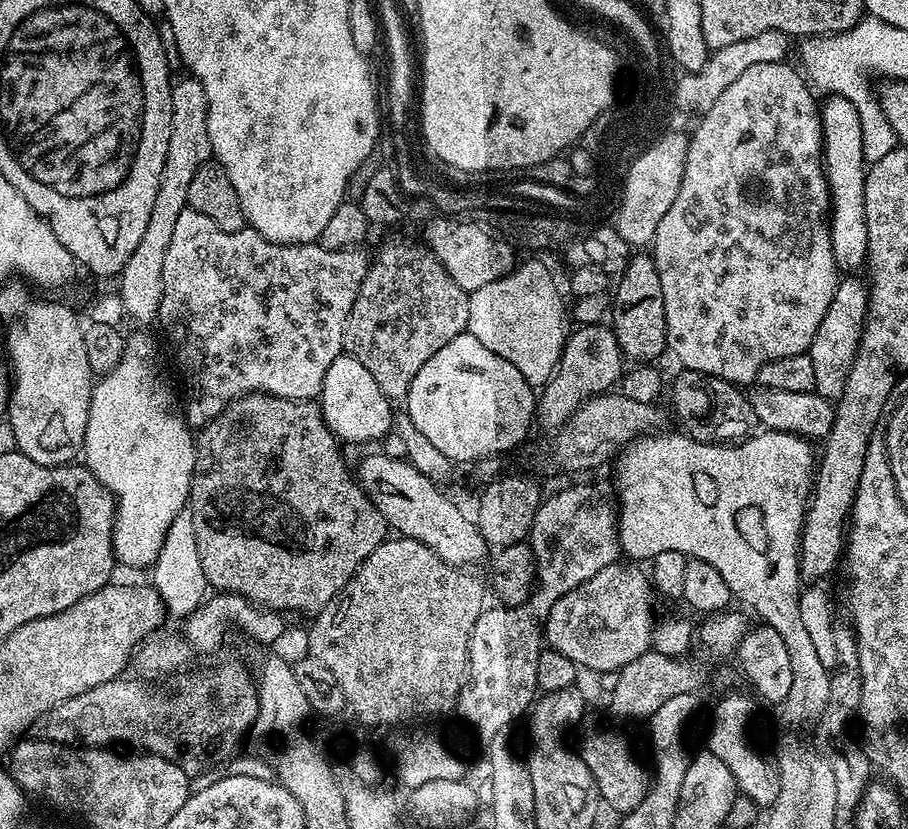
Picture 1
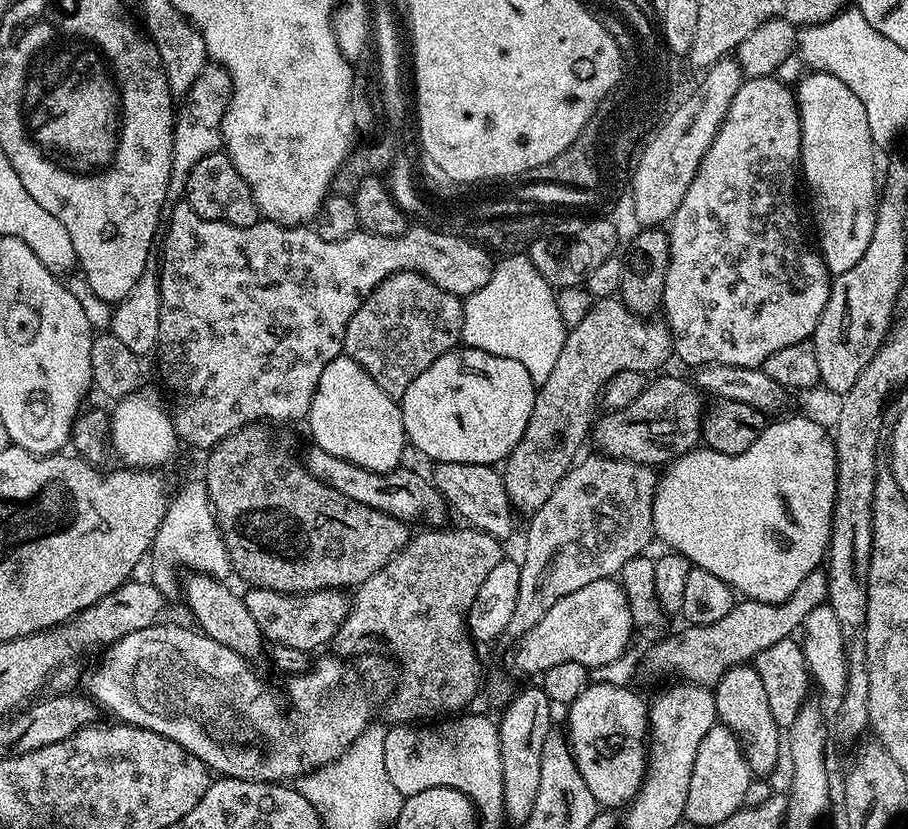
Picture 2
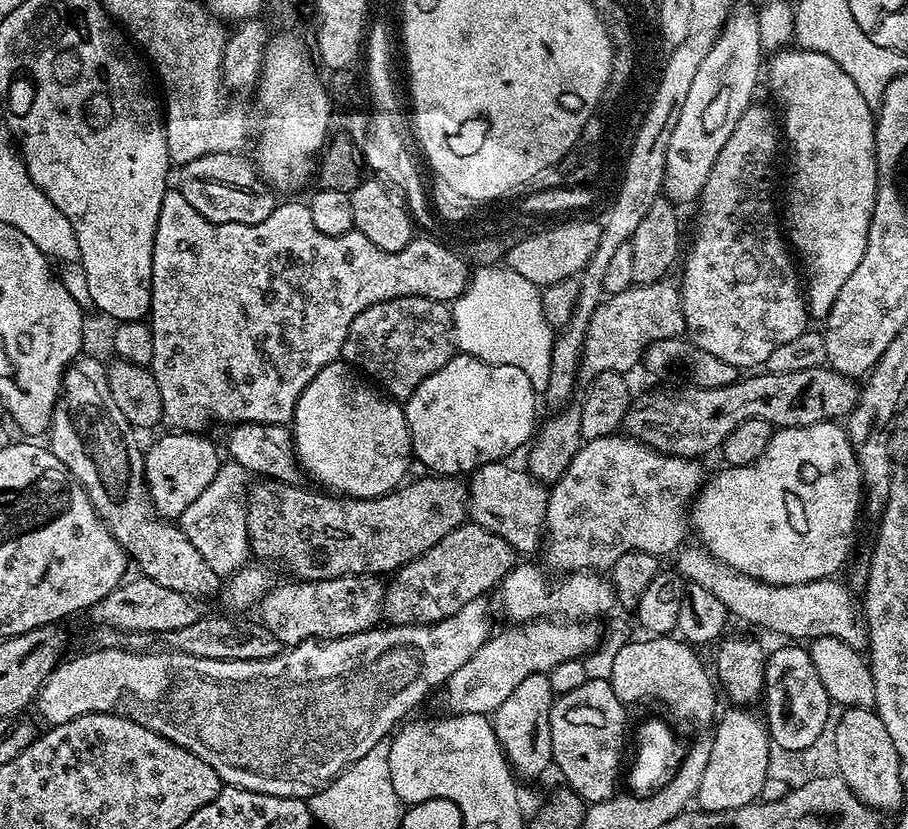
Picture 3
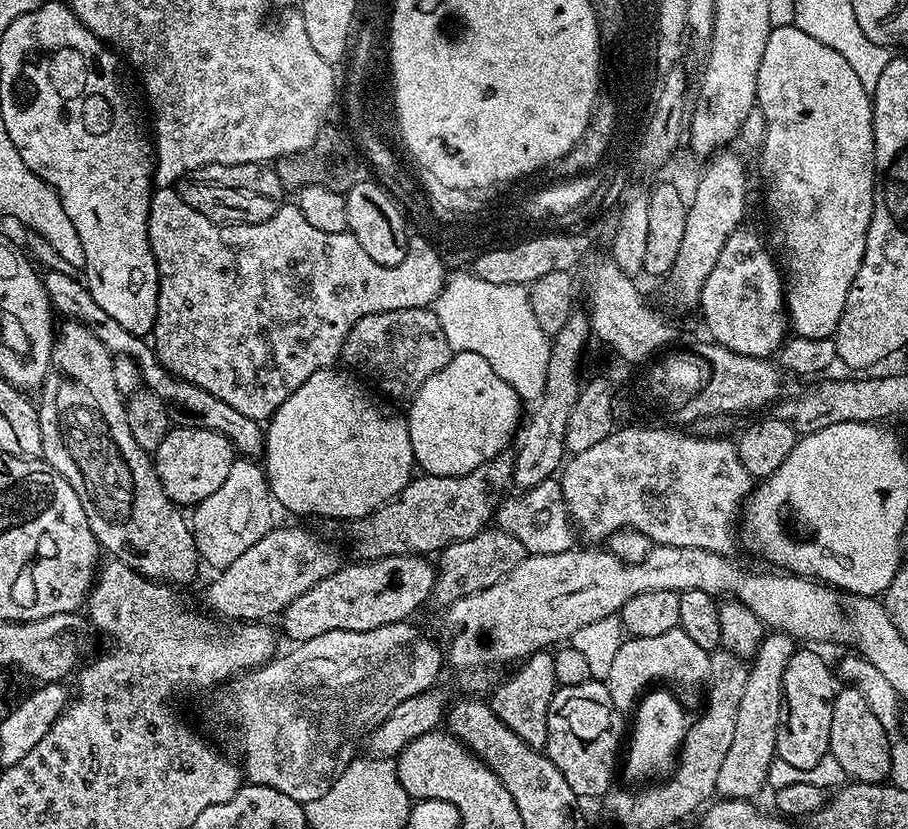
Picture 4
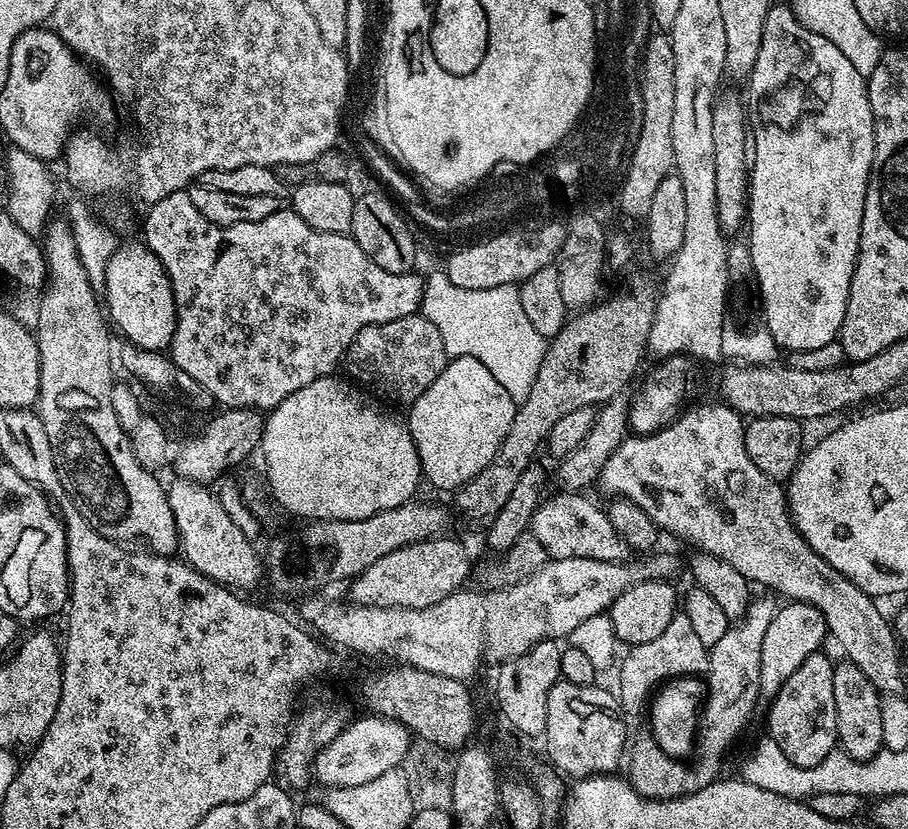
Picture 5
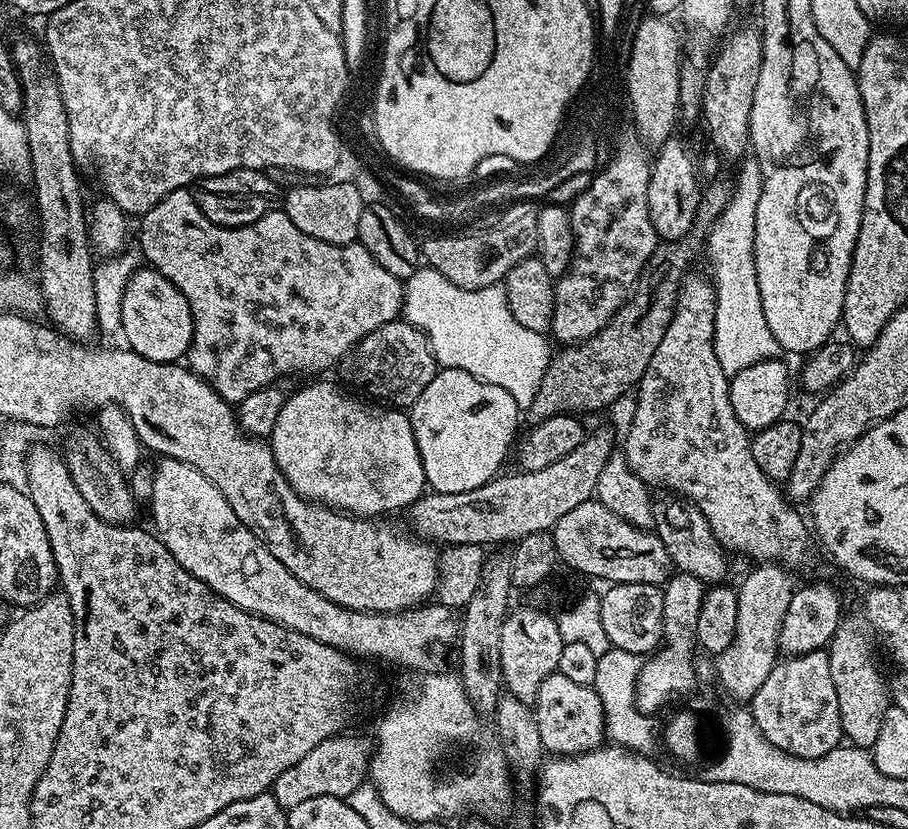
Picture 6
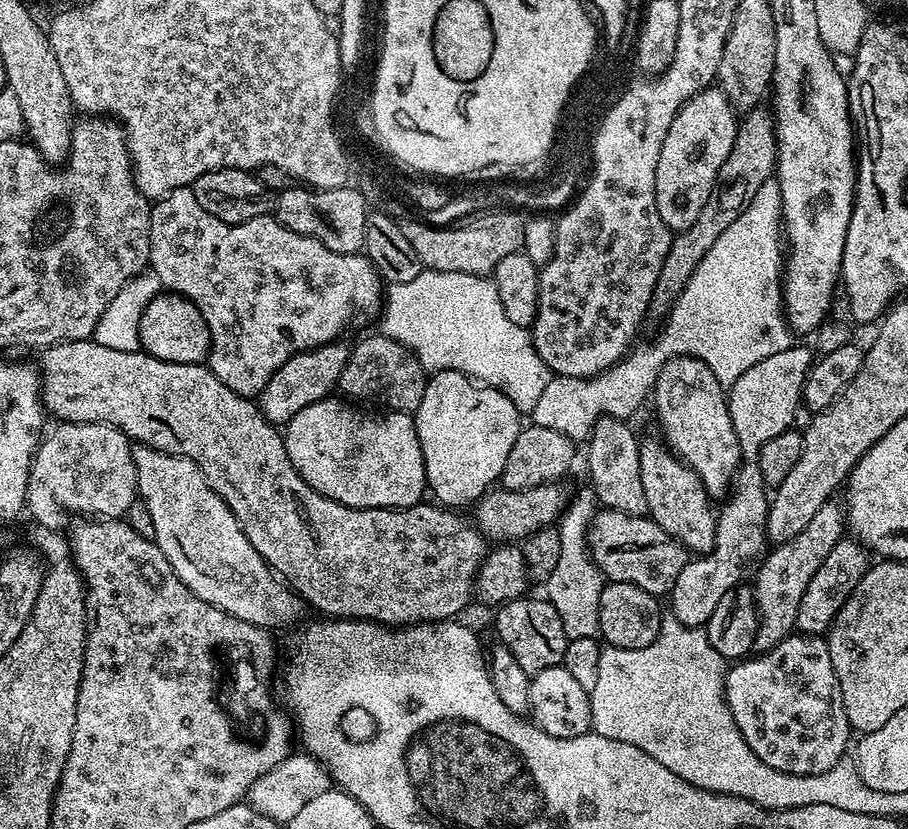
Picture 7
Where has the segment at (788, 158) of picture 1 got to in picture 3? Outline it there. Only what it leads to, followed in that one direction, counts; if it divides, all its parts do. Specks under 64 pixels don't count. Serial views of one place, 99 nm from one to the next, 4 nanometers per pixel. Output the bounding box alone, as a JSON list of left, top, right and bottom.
[678,106,810,370]

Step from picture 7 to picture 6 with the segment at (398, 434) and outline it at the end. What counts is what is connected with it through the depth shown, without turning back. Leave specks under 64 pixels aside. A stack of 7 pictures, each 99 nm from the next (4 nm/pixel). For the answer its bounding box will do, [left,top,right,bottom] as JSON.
[270,384,426,518]

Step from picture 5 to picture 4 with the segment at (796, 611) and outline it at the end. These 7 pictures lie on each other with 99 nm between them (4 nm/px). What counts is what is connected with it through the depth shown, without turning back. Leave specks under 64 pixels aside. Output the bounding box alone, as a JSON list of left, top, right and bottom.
[716,631,797,800]

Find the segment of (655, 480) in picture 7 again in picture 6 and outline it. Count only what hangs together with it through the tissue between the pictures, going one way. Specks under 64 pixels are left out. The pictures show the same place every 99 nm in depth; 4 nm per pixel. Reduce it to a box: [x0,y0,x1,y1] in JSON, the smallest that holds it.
[653,494,729,586]

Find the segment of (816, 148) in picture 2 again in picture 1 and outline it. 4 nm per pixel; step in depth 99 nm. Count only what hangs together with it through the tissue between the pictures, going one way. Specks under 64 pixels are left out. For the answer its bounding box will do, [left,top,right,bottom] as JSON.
[820,95,868,274]

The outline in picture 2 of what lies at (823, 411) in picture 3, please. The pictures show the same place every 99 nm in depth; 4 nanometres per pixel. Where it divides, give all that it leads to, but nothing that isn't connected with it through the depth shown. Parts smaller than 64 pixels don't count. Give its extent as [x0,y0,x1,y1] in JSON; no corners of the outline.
[590,375,702,466]

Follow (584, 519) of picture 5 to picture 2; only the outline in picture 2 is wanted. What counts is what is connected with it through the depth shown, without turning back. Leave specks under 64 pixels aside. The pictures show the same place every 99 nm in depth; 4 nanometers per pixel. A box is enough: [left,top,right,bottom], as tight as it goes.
[431,462,514,542]

